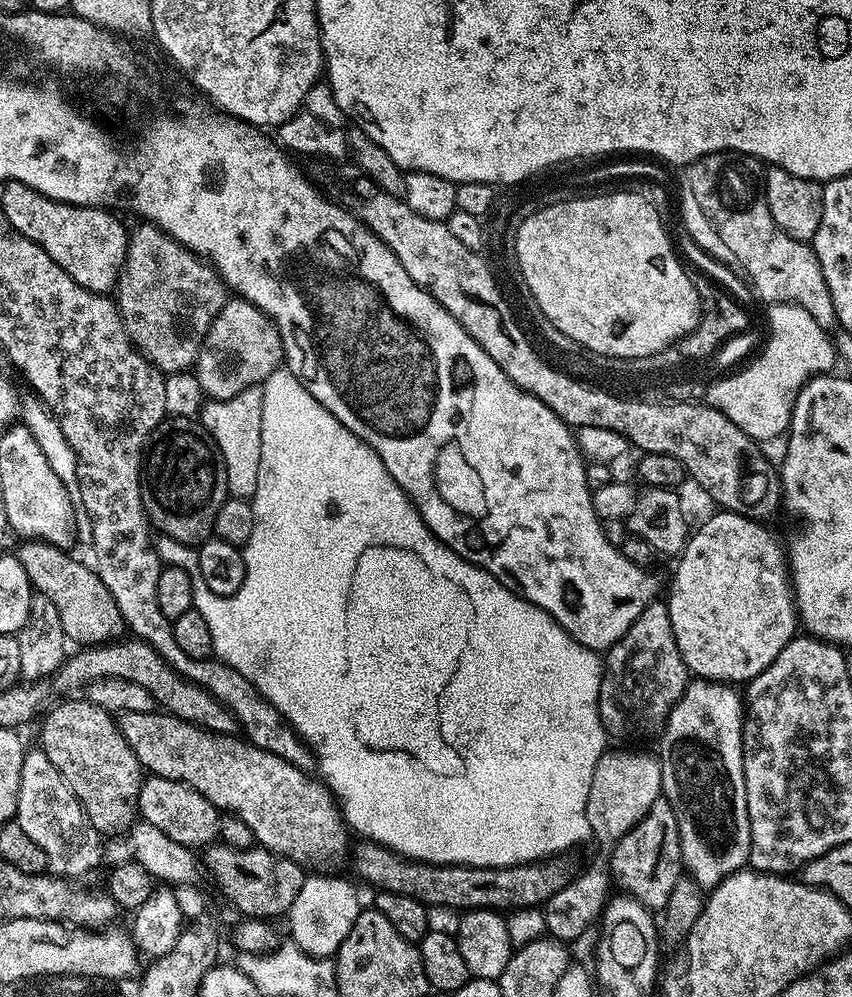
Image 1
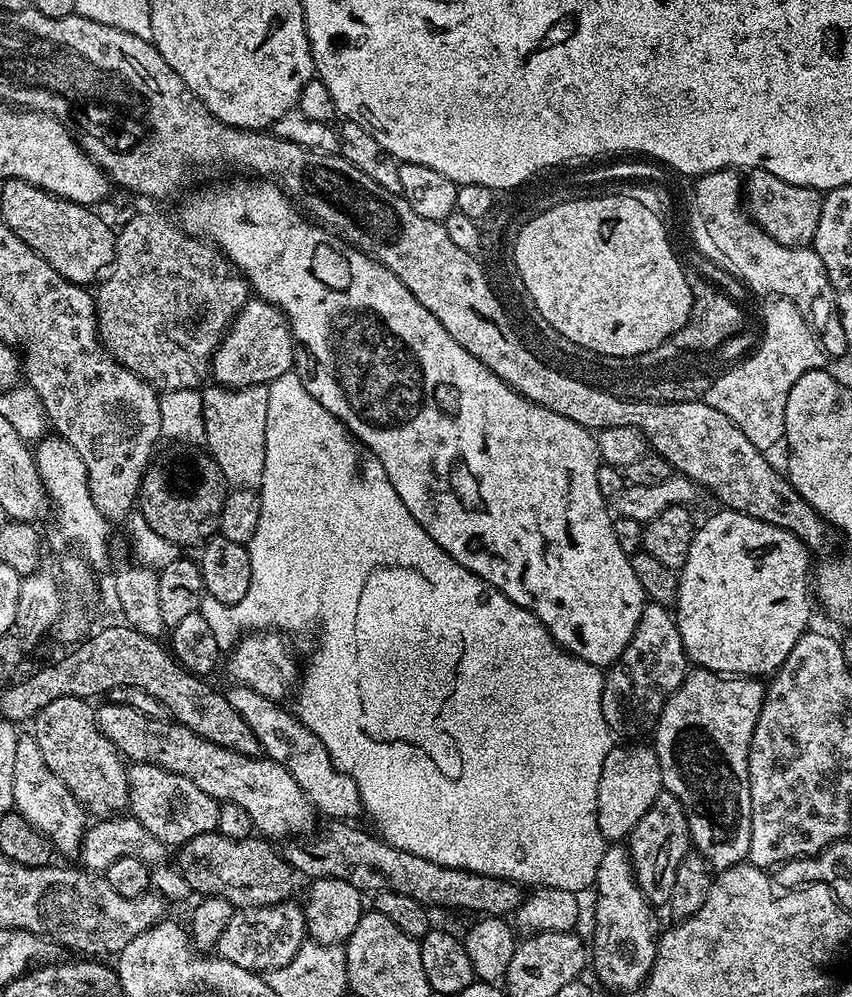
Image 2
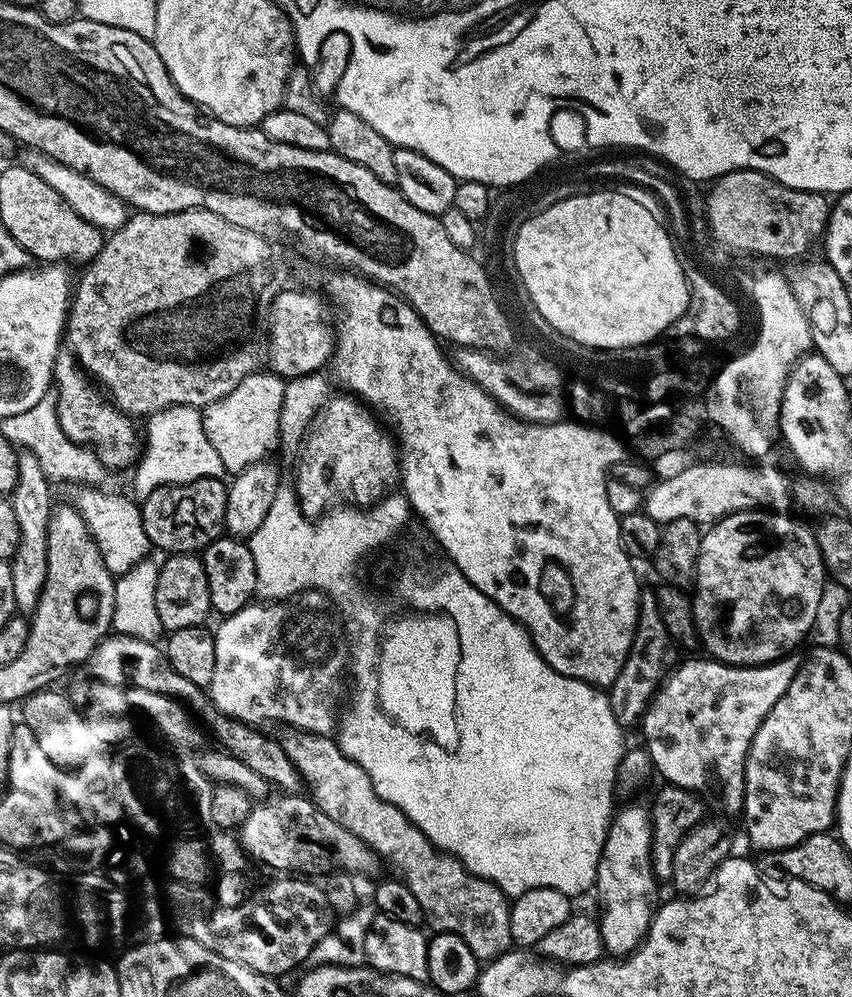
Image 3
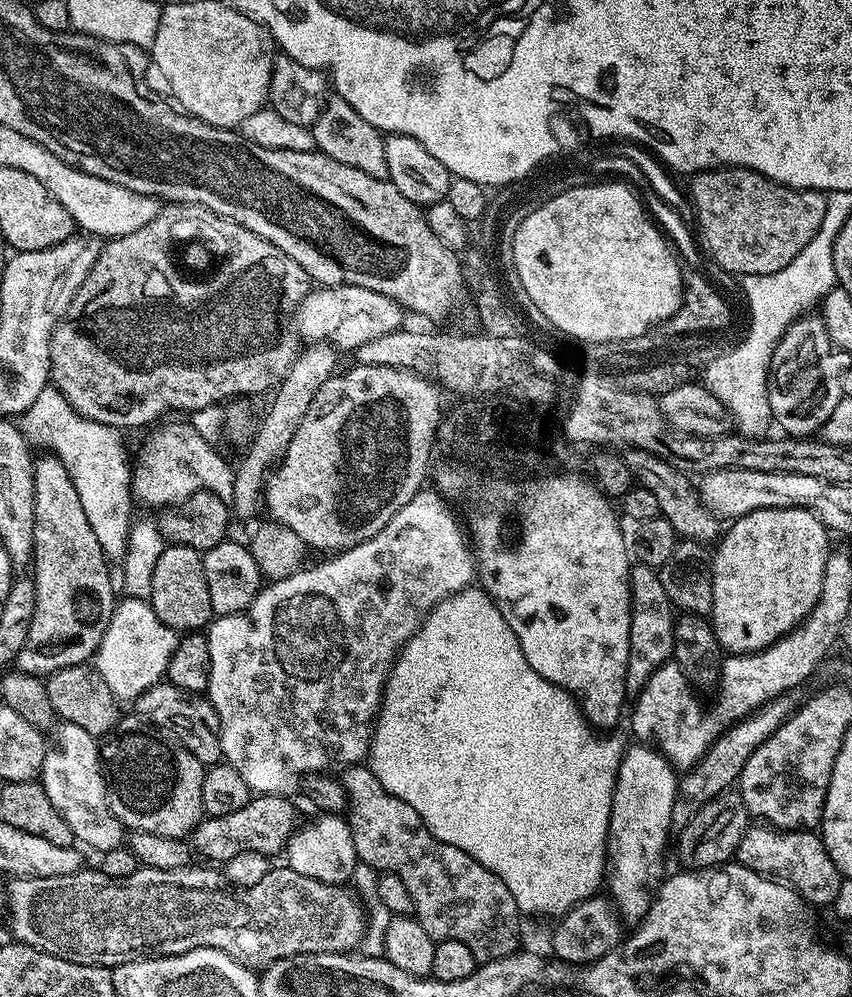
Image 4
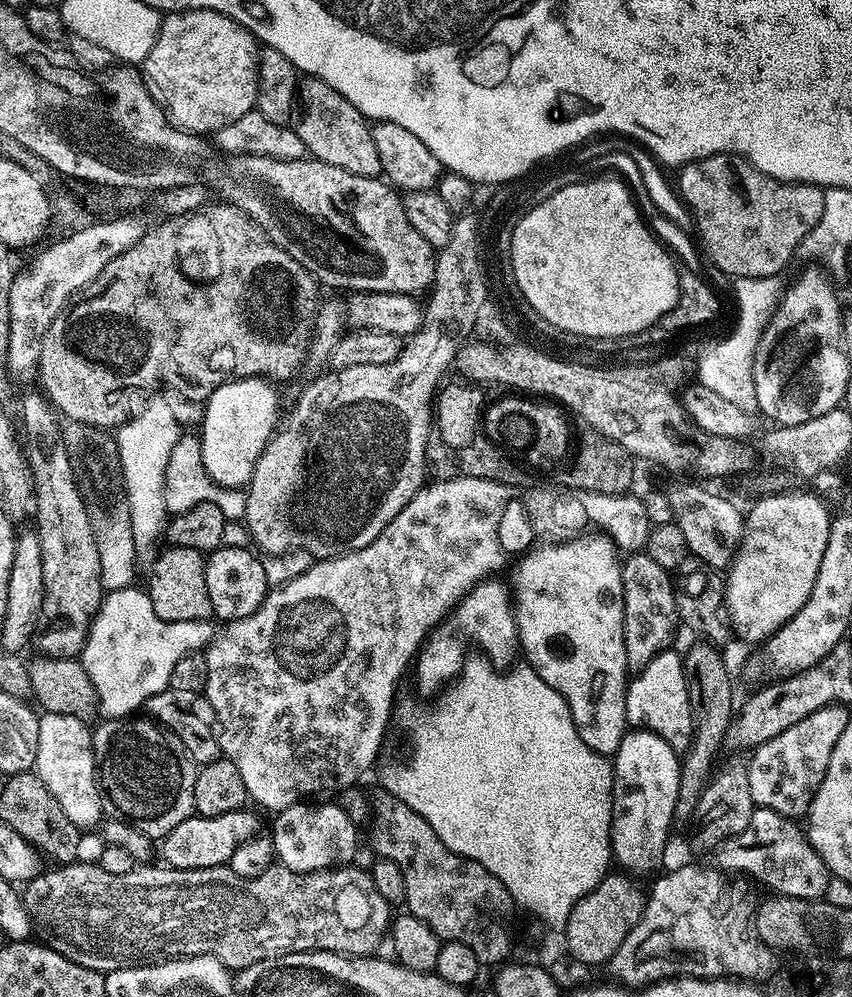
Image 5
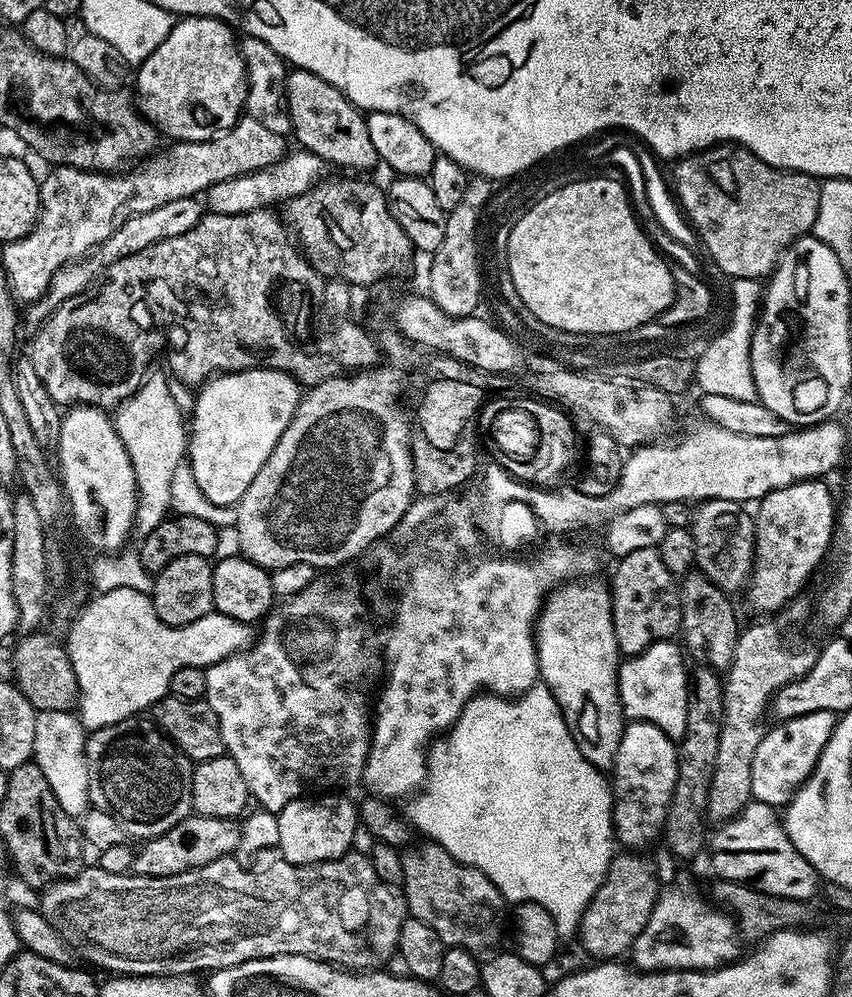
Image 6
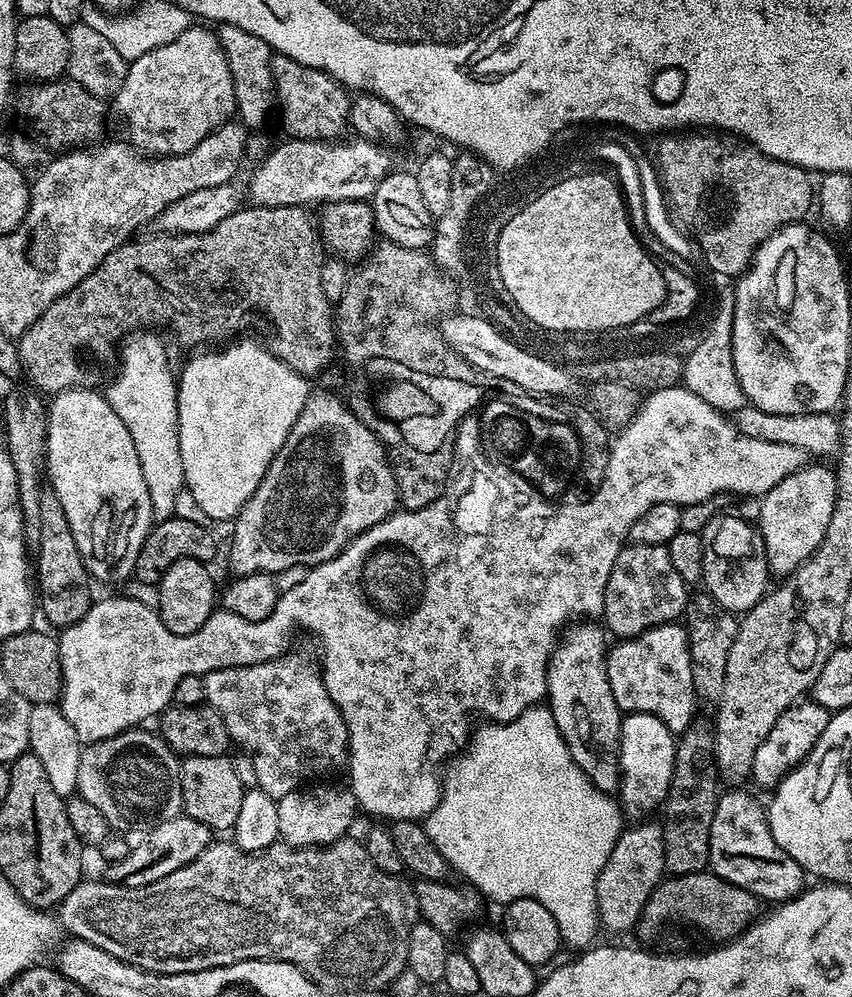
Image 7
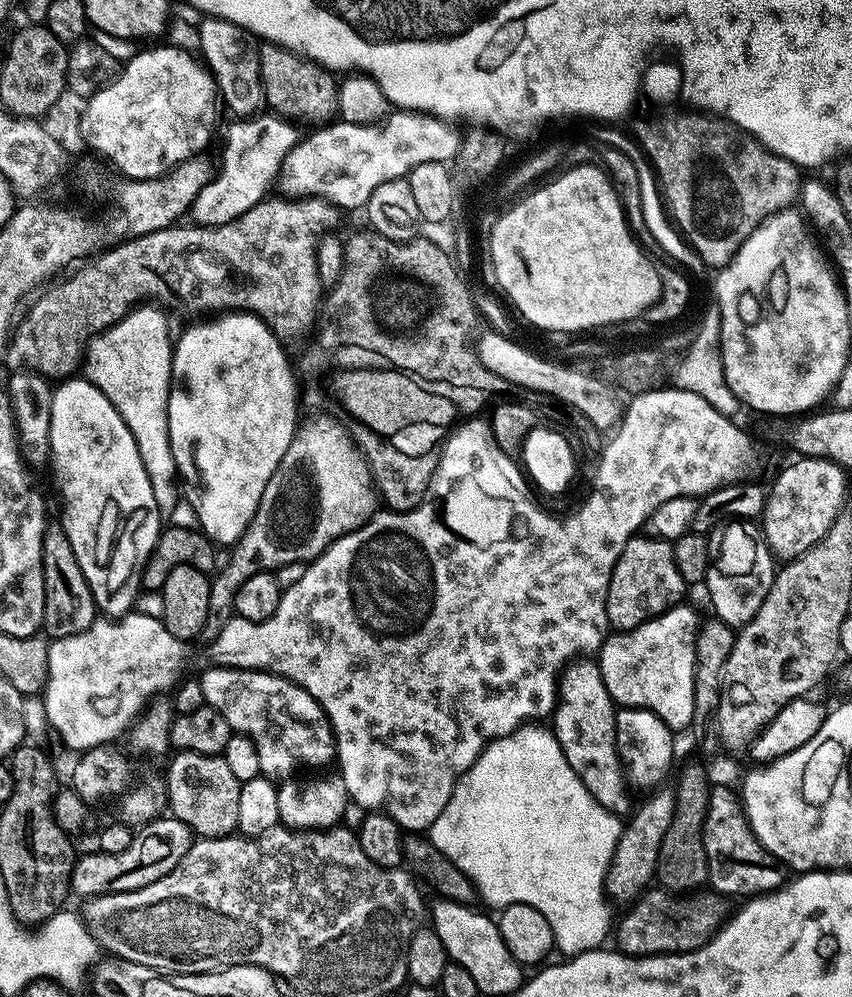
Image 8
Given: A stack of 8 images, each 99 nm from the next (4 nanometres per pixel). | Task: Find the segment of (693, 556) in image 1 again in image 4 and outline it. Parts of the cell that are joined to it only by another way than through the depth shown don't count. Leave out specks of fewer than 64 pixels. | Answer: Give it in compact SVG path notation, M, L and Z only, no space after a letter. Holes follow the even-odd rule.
M801 508L754 510L727 525L711 557L714 602L710 613L712 629L725 653L761 652L787 632L793 632L811 614L822 594L824 571L830 555L828 539L830 533L823 522Z

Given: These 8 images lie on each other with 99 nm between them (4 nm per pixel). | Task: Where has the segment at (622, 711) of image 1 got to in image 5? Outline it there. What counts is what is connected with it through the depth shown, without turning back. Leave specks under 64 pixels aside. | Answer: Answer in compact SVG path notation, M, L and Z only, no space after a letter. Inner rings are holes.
M643 550L633 552L621 563L622 602L624 621L622 638L626 642L626 666L629 673L641 672L658 654L673 647L672 635L678 629L676 599L672 589L672 576L669 569L658 566Z

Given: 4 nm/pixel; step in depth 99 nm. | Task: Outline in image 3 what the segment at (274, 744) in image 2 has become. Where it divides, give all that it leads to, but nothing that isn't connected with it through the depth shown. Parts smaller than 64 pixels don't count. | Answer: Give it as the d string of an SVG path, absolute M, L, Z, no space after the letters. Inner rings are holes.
M288 730L285 733L285 736L279 737L280 746L286 752L286 758L294 762L301 781L306 785L307 795L316 803L318 810L322 810L326 818L334 818L338 826L346 826L346 830L350 830L354 838L366 842L366 846L370 846L370 850L378 853L387 867L389 864L396 871L393 873L398 874L399 879L403 880L406 886L410 886L414 898L418 898L427 927L432 927L433 933L458 934L462 942L466 942L466 946L470 946L470 950L474 950L475 956L482 962L495 959L513 947L510 932L512 905L510 897L498 885L481 876L475 876L456 856L443 852L441 848L435 848L430 838L426 838L426 834L422 834L422 830L418 830L418 826L414 826L414 822L410 822L410 818L406 818L406 814L398 810L398 806L386 802L376 793L370 782L370 774L366 774L366 770L362 770L358 762L346 758L346 754L342 754L340 745L332 736L318 736L313 732L295 730Z

